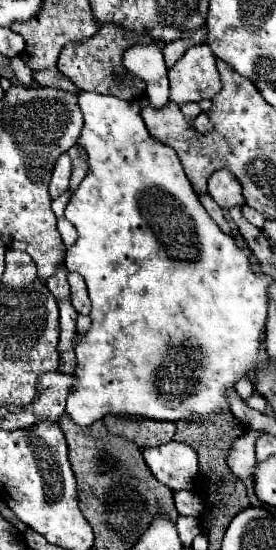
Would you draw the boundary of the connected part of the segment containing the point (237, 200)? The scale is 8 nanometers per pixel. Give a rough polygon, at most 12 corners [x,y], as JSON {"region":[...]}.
{"region":[[229,170],[209,178],[209,194],[229,210],[243,204],[241,184]]}

